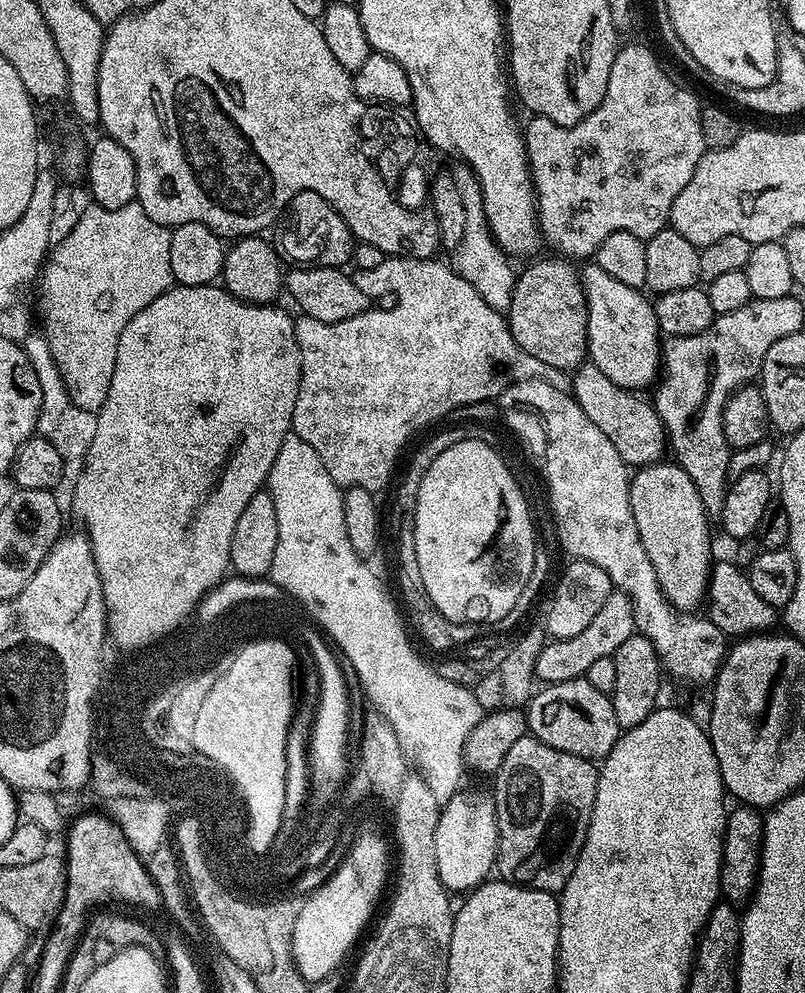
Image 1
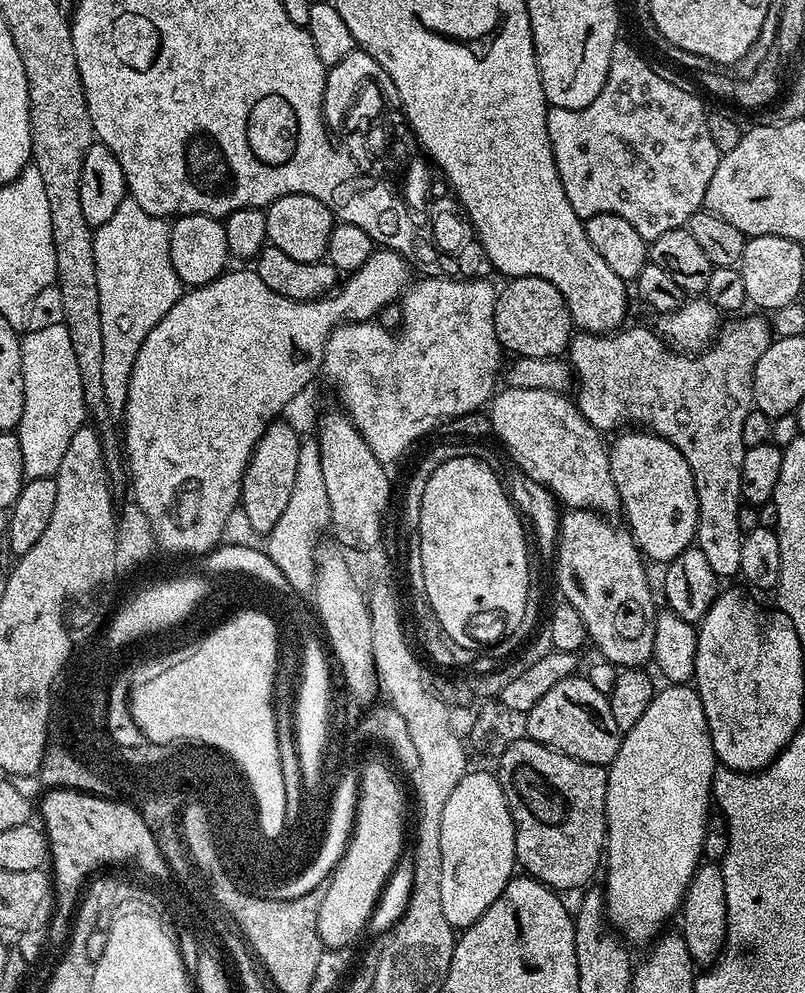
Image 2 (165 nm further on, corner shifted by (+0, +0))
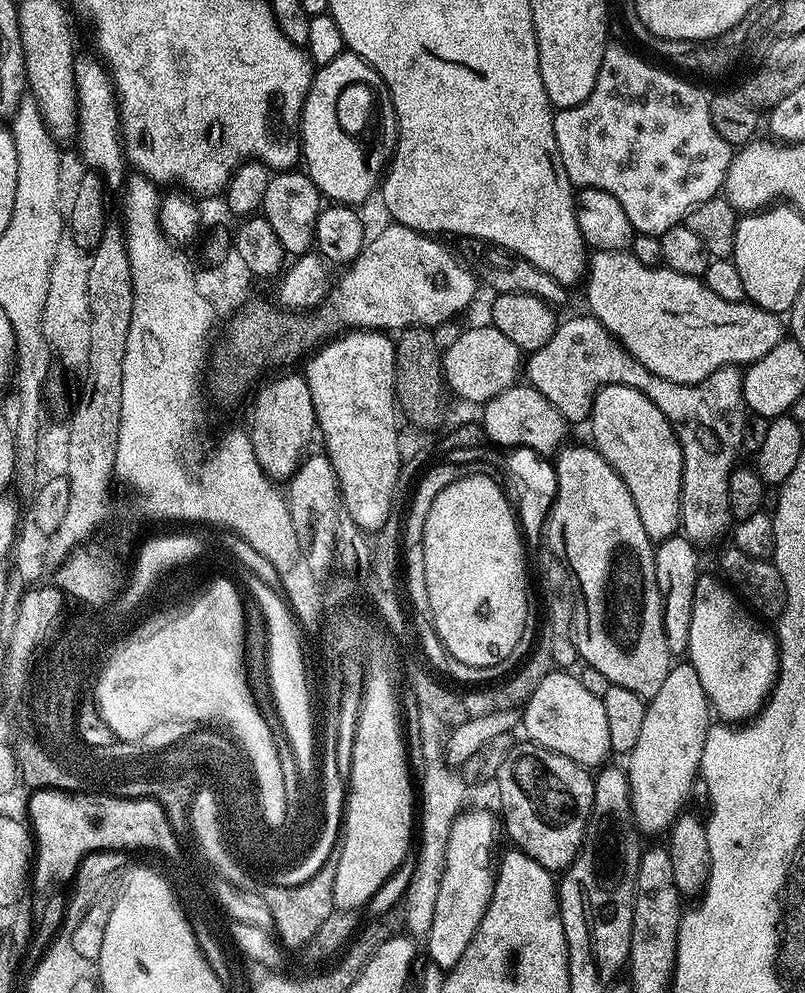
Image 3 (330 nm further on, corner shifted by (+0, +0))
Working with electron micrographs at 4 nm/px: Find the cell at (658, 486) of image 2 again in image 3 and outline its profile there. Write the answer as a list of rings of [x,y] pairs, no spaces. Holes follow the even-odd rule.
[[[611,384],[605,388],[600,389],[600,393],[594,398],[592,403],[592,415],[590,417],[590,425],[592,424],[592,440],[597,452],[602,454],[602,458],[612,469],[615,470],[622,478],[622,482],[626,482],[626,486],[630,490],[630,498],[634,498],[634,506],[638,506],[638,518],[642,518],[642,526],[646,526],[646,534],[654,542],[661,540],[669,540],[674,535],[681,531],[680,522],[680,496],[682,495],[683,488],[683,451],[679,446],[679,440],[675,436],[674,430],[671,428],[670,422],[663,416],[662,410],[658,406],[650,402],[646,398],[646,394],[642,394],[638,390],[634,390],[630,386],[622,386],[621,384]]]

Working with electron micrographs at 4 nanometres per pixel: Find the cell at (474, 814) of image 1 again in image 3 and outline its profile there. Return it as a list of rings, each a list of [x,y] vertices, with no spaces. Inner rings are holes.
[[[482,808],[463,811],[451,826],[442,885],[435,902],[431,930],[426,937],[429,959],[443,970],[453,968],[465,953],[492,897],[496,873],[494,858],[492,862],[496,828],[498,832],[497,819],[495,822],[493,814]]]

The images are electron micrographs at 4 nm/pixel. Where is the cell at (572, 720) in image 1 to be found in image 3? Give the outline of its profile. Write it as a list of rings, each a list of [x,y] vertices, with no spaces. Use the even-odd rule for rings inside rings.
[[[568,670],[550,671],[538,682],[522,708],[523,728],[531,743],[554,750],[589,770],[603,765],[612,752],[603,699],[590,694],[579,675]]]

